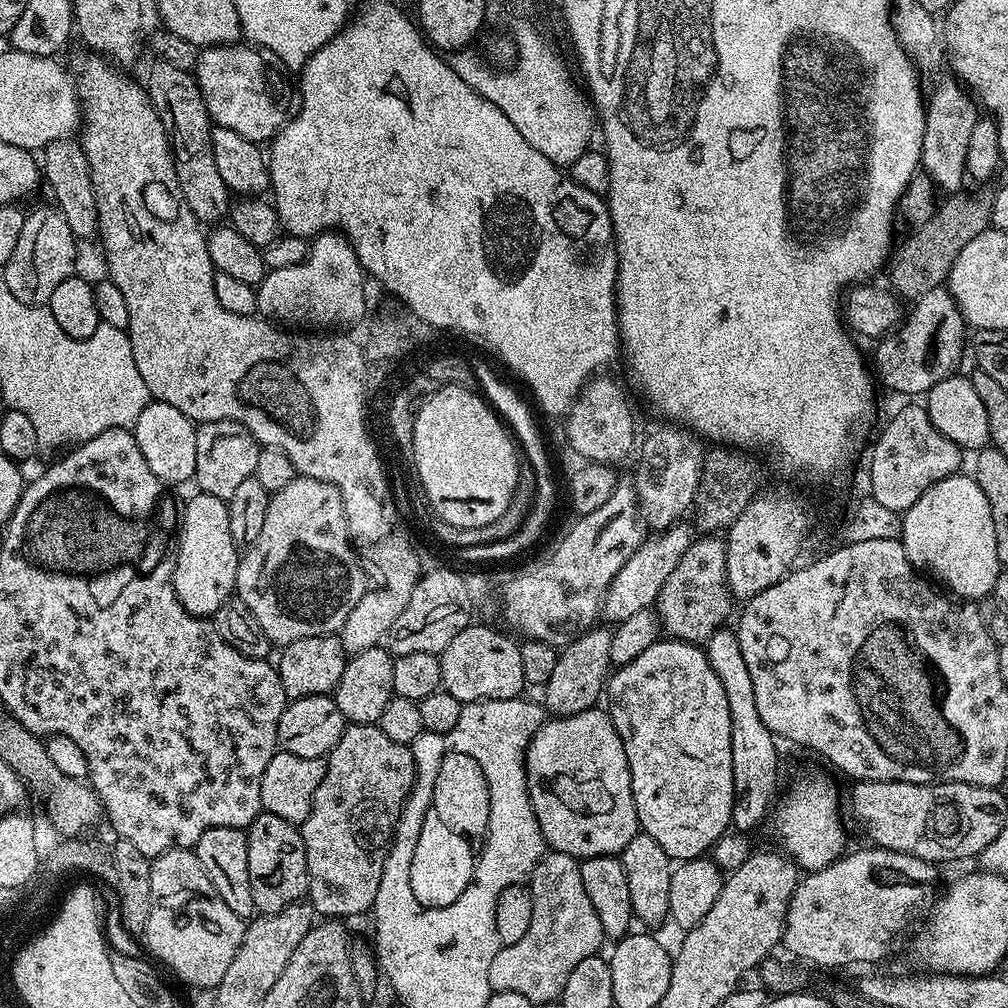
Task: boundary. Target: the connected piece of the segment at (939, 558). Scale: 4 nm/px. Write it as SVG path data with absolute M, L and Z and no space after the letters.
M964 475L942 478L942 482L930 486L930 490L926 490L926 494L922 494L922 498L918 498L918 502L914 502L914 506L903 513L902 543L915 568L923 570L929 577L937 576L953 597L979 602L993 595L1002 565L998 558L998 542L994 538L994 517L990 515L990 501L986 494L982 494L982 486L978 486L975 475Z

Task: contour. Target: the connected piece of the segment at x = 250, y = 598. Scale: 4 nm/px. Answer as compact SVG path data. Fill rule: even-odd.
M297 474L287 486L282 486L282 490L271 493L266 522L262 522L262 534L247 545L240 557L235 595L250 606L250 614L258 618L258 626L262 626L264 637L273 645L283 646L298 638L339 633L346 618L350 618L350 610L358 606L370 588L364 577L365 565L351 542L342 494L336 485Z

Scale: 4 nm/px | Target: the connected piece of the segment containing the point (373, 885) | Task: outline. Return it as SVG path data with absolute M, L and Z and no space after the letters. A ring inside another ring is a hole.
M379 723L374 724L348 724L345 727L342 738L332 748L326 757L326 774L314 790L314 802L310 806L310 814L306 822L300 828L300 833L304 839L304 849L306 850L306 862L308 863L308 895L307 903L312 905L313 913L319 914L324 918L345 918L344 916L360 916L371 913L374 902L378 898L378 882L382 882L382 866L384 865L384 853L392 842L392 833L396 830L396 823L400 817L401 810L404 809L406 798L412 789L412 783L416 780L414 770L414 758L412 749L407 744L393 742L391 738L386 738L382 734Z

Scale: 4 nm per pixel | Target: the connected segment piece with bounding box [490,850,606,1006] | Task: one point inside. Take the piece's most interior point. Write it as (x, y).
(565, 928)

